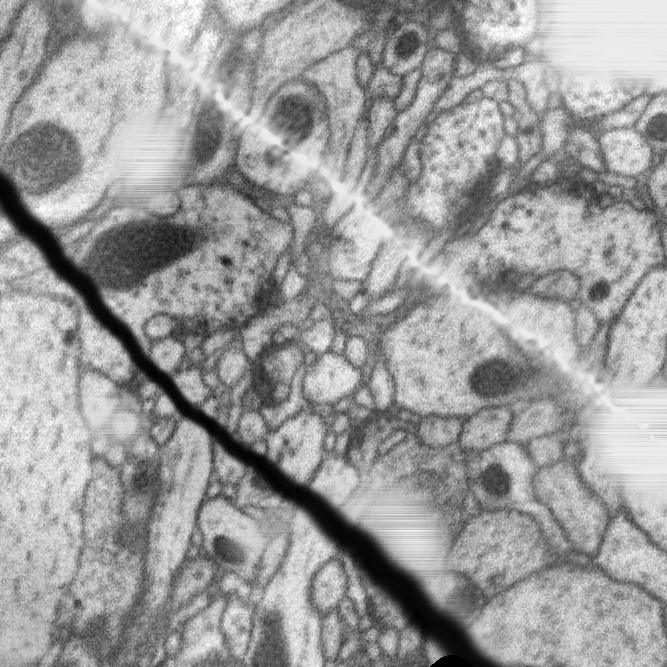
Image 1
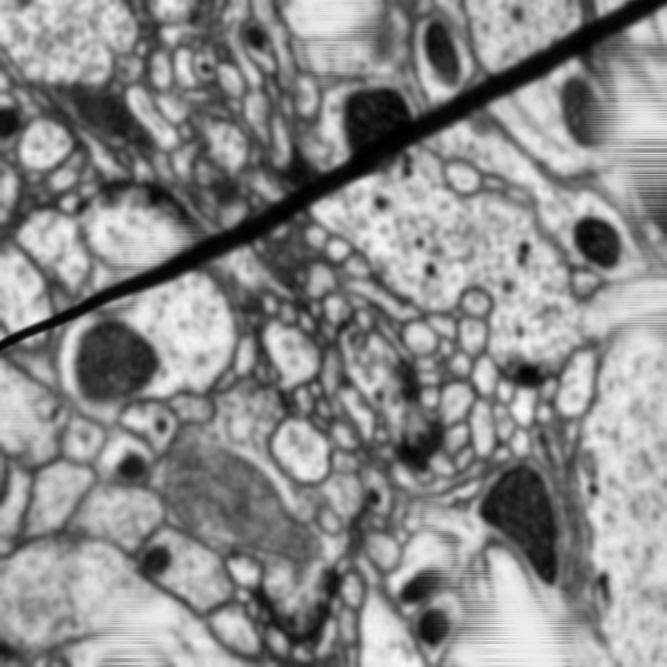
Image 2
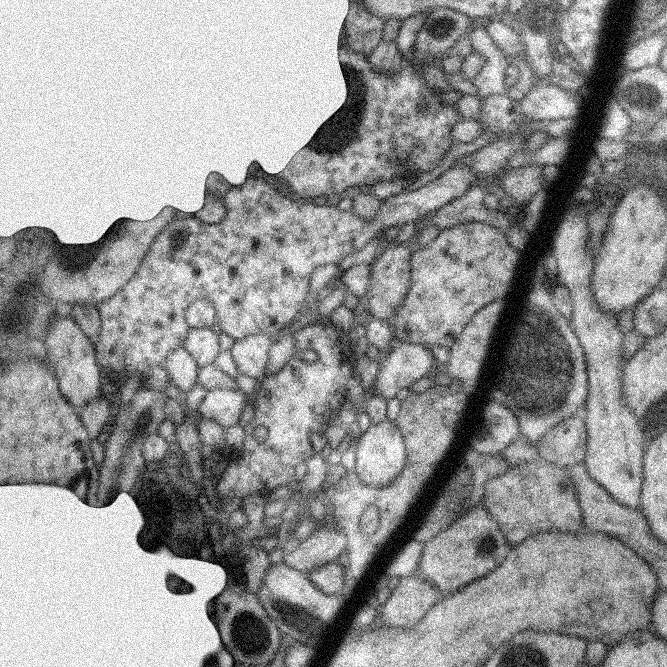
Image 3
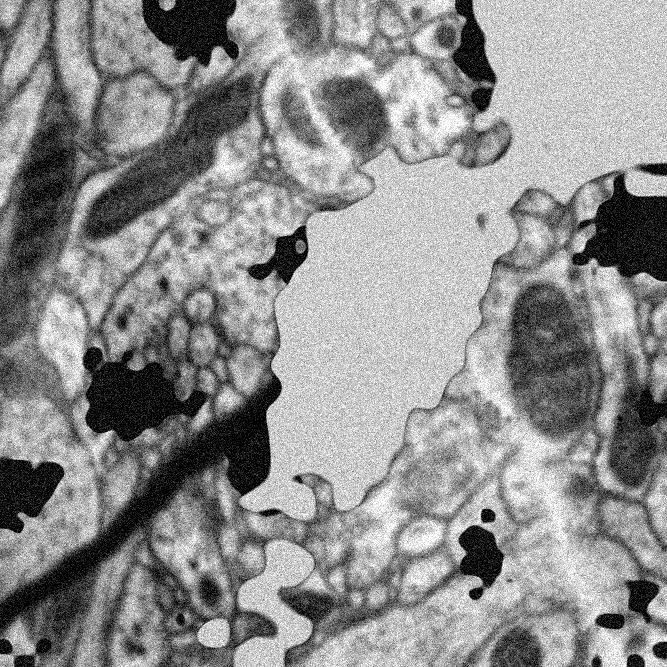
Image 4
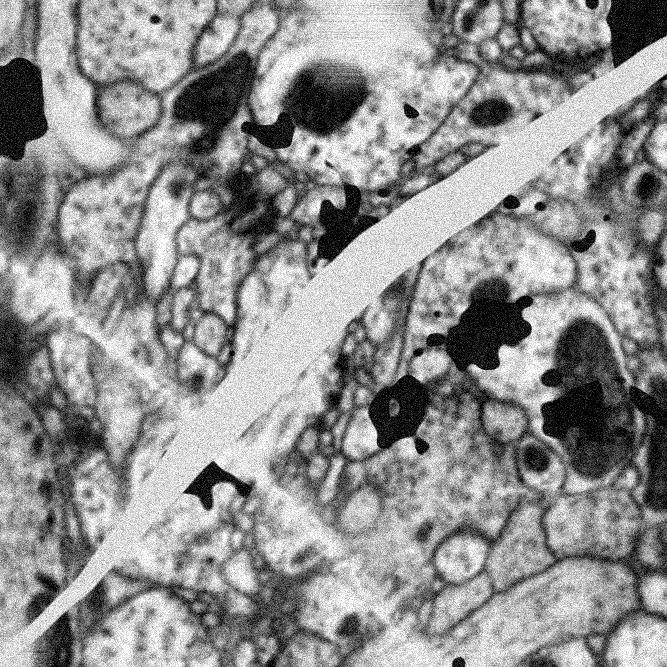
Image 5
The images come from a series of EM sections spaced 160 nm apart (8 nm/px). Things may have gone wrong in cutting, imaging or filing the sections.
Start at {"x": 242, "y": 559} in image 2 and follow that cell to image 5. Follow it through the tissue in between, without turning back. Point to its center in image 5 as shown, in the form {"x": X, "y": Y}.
{"x": 461, "y": 557}

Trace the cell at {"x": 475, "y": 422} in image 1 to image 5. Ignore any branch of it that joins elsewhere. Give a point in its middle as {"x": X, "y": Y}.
{"x": 537, "y": 467}

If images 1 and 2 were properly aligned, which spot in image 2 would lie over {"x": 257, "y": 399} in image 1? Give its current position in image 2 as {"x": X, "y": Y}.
{"x": 382, "y": 383}

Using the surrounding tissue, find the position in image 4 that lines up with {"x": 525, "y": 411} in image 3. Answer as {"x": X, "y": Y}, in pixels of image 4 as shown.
{"x": 540, "y": 414}

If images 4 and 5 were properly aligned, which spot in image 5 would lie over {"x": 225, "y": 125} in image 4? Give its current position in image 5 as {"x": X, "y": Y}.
{"x": 215, "y": 115}

